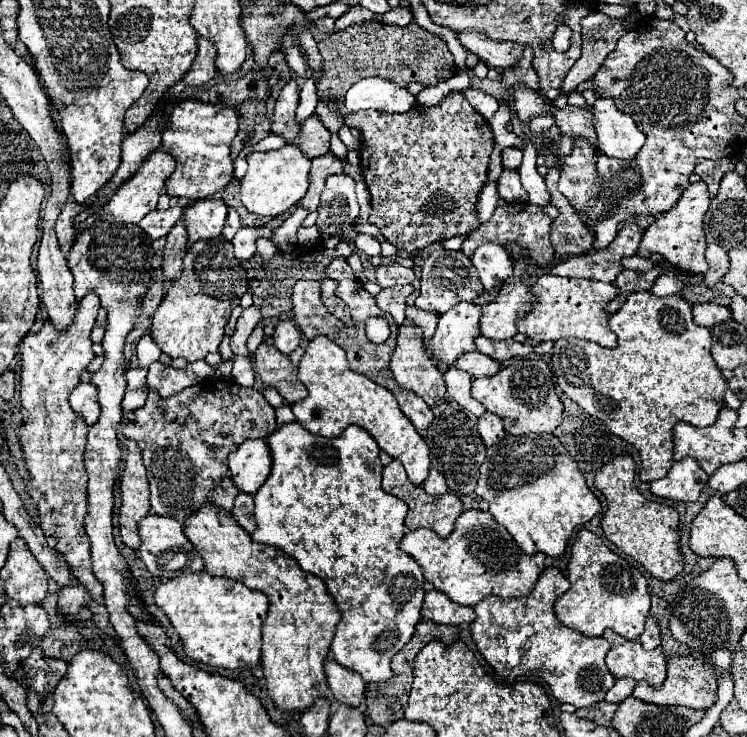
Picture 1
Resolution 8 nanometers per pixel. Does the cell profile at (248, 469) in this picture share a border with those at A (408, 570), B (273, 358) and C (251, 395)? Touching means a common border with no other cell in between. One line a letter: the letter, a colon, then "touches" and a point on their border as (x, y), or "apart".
A: touches (270, 466)
B: apart
C: touches (238, 447)

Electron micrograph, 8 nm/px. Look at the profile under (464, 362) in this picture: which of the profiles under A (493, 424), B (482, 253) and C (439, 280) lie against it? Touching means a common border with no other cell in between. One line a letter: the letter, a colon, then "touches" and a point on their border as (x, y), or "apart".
A: apart
B: apart
C: apart

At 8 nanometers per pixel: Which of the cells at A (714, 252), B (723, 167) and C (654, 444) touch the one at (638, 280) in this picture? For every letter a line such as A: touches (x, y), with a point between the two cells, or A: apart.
A: apart
B: apart
C: touches (634, 292)

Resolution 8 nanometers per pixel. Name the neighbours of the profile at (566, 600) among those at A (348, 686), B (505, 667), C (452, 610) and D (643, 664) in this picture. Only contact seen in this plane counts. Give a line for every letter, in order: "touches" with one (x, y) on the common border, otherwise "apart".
A: apart
B: touches (560, 621)
C: apart
D: touches (618, 634)

